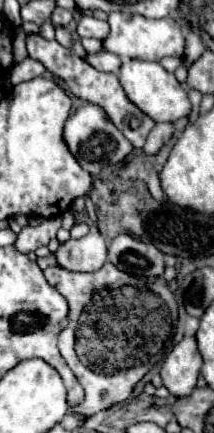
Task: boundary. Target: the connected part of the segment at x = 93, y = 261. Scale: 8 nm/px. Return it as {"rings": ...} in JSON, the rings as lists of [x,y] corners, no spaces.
{"rings":[[[93,229],[81,239],[69,239],[55,251],[57,263],[69,271],[97,271],[107,261],[107,241]]]}

